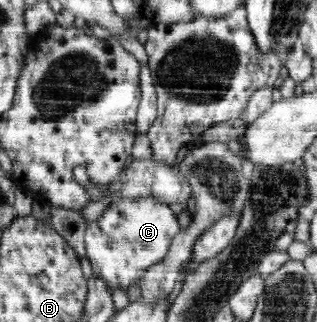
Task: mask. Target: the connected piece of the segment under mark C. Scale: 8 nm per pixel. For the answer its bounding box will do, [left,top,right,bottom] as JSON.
[84,197,180,290]

